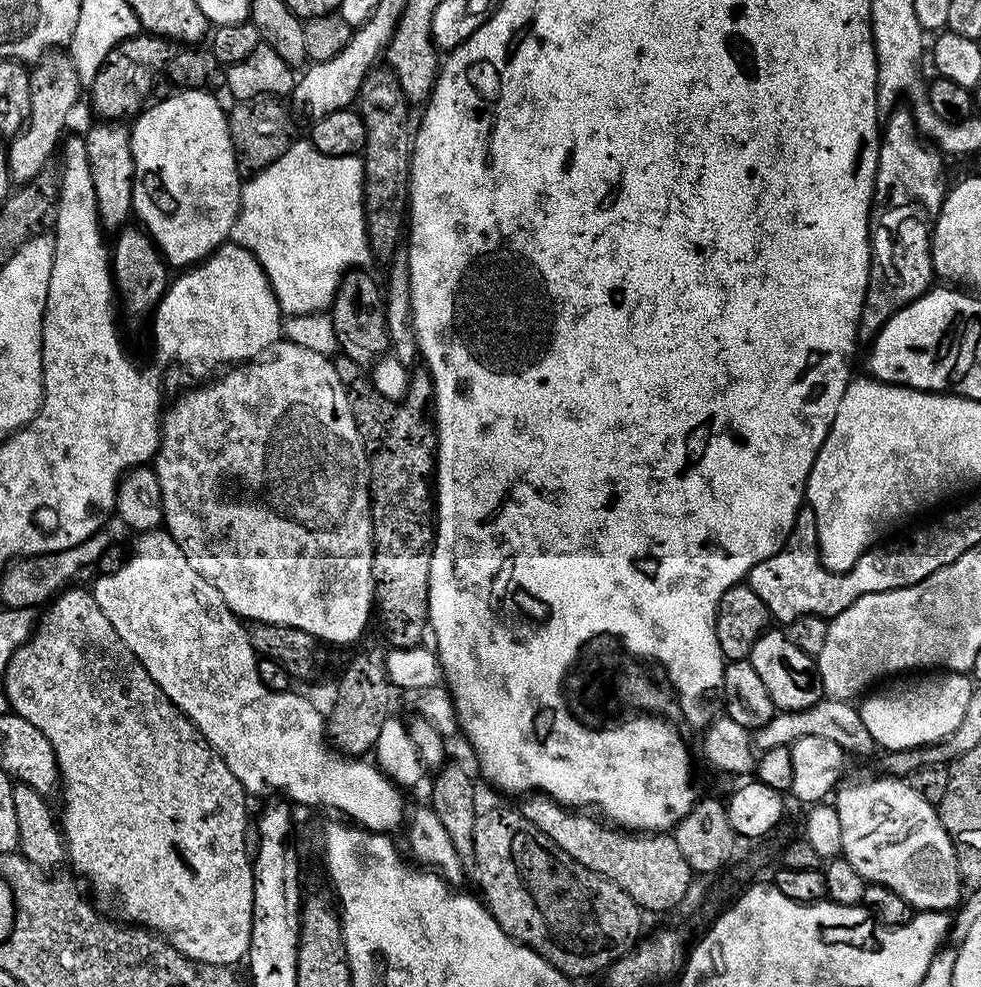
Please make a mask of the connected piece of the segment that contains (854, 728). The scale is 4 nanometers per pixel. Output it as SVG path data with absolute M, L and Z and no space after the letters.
M827 698L806 710L777 711L776 716L770 718L770 722L766 722L766 726L755 729L754 744L760 750L782 748L791 746L798 738L810 738L811 736L827 738L829 742L838 742L838 746L842 746L848 754L858 752L862 756L868 756L878 748L874 738L870 738L870 730L866 730L866 722L862 722L859 707L855 703Z

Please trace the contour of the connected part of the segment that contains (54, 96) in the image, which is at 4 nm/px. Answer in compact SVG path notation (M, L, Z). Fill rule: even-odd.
M53 50L41 60L35 61L29 71L30 78L30 114L24 128L8 144L8 171L13 185L28 184L49 167L48 159L57 155L65 135L68 115L80 96L82 85L78 78L71 55Z

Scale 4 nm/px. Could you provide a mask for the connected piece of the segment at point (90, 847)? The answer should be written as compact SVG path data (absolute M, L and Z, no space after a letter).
M68 586L63 589L43 609L44 617L39 617L38 623L35 625L32 635L9 660L9 664L5 668L5 674L2 677L2 689L5 692L7 700L7 707L15 712L17 716L26 718L26 722L31 722L33 726L38 726L38 730L42 730L42 734L46 734L46 738L50 742L50 746L56 755L56 765L60 768L60 780L62 781L62 792L64 788L64 816L59 817L58 823L64 833L64 843L66 845L66 856L72 864L85 876L86 879L92 883L92 888L96 891L96 896L101 900L99 903L105 909L116 908L115 915L121 921L131 922L136 926L143 926L157 934L163 934L171 943L176 945L176 949L182 955L187 956L188 959L197 961L202 964L211 964L213 966L218 964L227 964L229 966L236 966L236 963L243 961L248 955L248 948L252 945L252 911L254 910L254 882L256 881L256 874L254 871L254 860L250 855L250 848L248 852L248 800L249 797L244 791L242 782L238 782L238 778L234 776L230 770L230 766L226 766L224 757L208 743L208 739L200 733L192 725L192 720L186 713L181 712L171 698L154 682L154 678L150 678L150 674L146 670L146 666L142 666L142 662L132 653L130 646L126 646L126 642L122 642L122 638L118 638L118 630L114 630L114 626L110 626L110 618L106 618L106 614L102 614L102 606L98 606L98 602L94 602L91 591L87 587L76 588L77 586Z

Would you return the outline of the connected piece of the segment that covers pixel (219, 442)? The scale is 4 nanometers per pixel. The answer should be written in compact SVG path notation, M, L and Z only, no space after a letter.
M286 340L277 343L271 349L270 354L265 355L263 358L250 360L239 366L229 367L225 371L228 373L221 380L216 380L213 384L204 384L201 388L192 388L189 392L182 393L173 404L171 401L167 405L166 411L163 413L160 421L160 449L156 451L154 457L158 486L162 486L162 504L164 506L163 527L172 535L174 542L178 542L182 554L186 554L186 562L190 562L190 566L194 566L194 570L198 570L198 574L202 574L202 578L206 578L206 582L210 582L210 586L214 586L218 590L218 594L222 594L226 606L230 606L232 613L235 616L239 616L241 621L297 627L298 630L306 631L307 634L316 637L317 640L323 642L325 645L352 644L363 634L364 627L368 624L368 619L371 616L373 619L374 597L376 594L376 583L372 581L372 512L368 509L368 455L364 449L362 438L356 429L352 407L348 401L348 389L342 386L342 378L338 378L338 370L335 363L329 357L323 356L322 353L315 353L314 350L307 349L303 342L296 341L295 344L292 340Z

